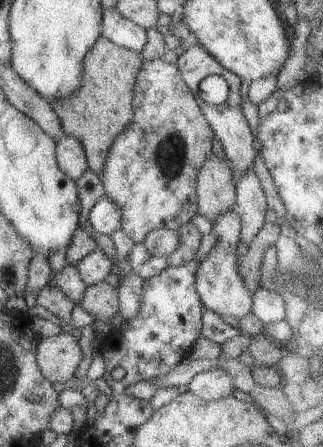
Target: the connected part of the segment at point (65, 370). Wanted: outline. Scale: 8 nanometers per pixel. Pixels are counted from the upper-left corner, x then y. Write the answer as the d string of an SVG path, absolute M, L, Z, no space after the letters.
M61 332L38 340L35 360L43 378L49 382L67 382L81 359L78 340L69 333Z

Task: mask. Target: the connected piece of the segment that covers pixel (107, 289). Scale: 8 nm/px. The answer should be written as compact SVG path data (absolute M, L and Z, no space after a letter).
M106 281L86 285L79 307L95 320L108 321L118 312L118 296L115 288Z

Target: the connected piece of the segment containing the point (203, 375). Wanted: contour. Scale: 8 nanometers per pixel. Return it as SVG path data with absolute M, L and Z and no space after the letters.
M219 368L199 372L186 386L197 398L205 402L232 396L231 392L235 390L231 376L225 369Z

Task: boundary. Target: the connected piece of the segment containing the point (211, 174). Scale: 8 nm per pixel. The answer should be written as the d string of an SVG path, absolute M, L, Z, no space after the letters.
M209 154L197 170L197 214L210 222L234 207L236 182L227 163L225 159Z

